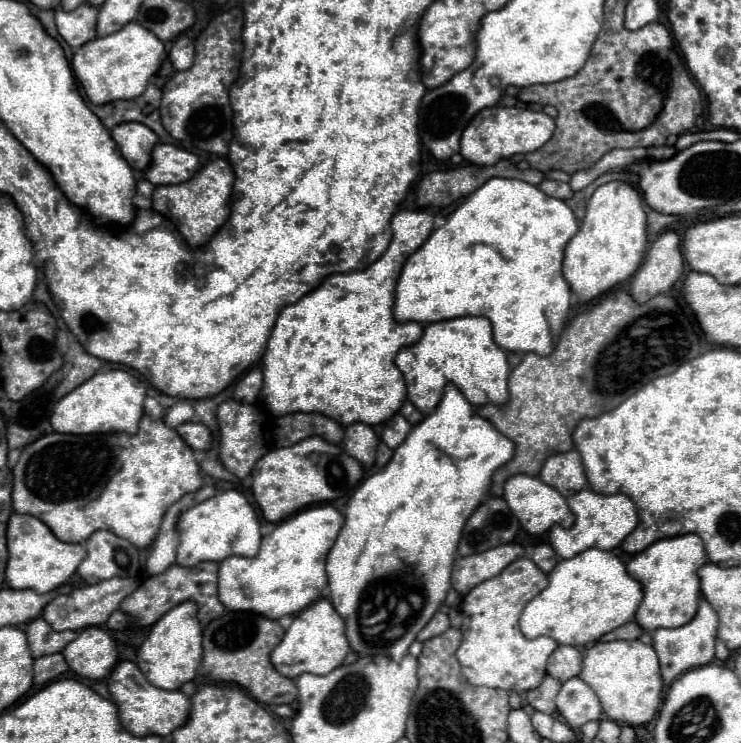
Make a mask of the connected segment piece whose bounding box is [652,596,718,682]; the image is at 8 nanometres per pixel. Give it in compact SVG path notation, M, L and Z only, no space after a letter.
M700 598L700 606L696 616L680 626L680 628L658 628L652 632L652 646L658 654L660 660L660 670L662 670L662 678L664 682L672 682L678 674L696 668L696 666L704 666L710 664L714 658L714 640L716 640L716 630L718 630L718 614L714 612L714 608L706 602L706 598Z

